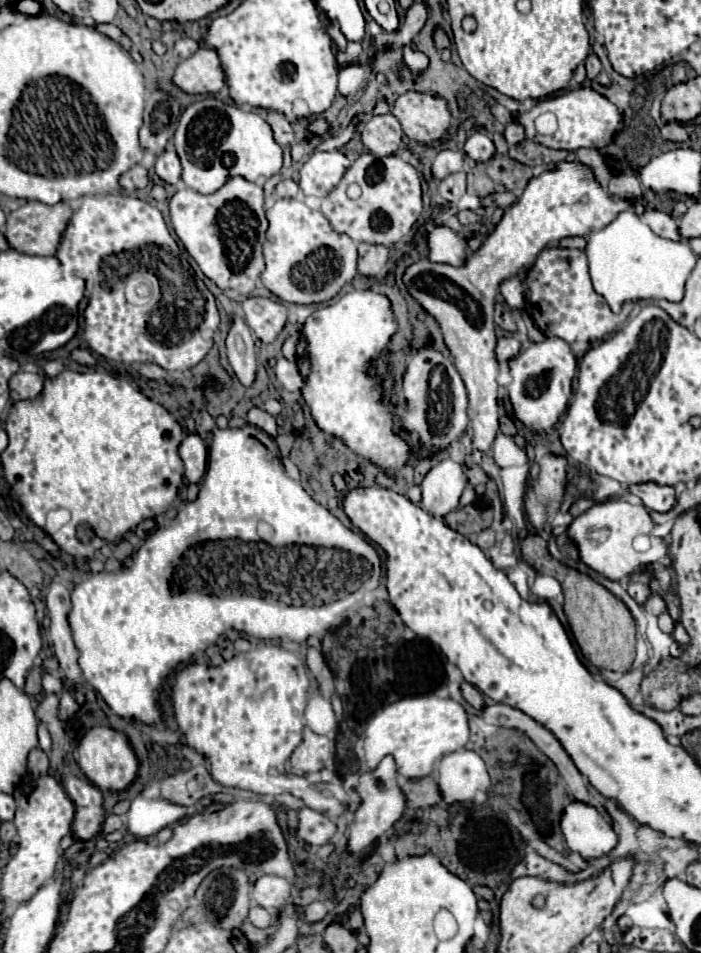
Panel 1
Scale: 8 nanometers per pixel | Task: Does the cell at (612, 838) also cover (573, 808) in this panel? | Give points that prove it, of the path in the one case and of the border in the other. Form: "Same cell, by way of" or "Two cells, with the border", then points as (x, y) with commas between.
Same cell, by way of (592, 829)

